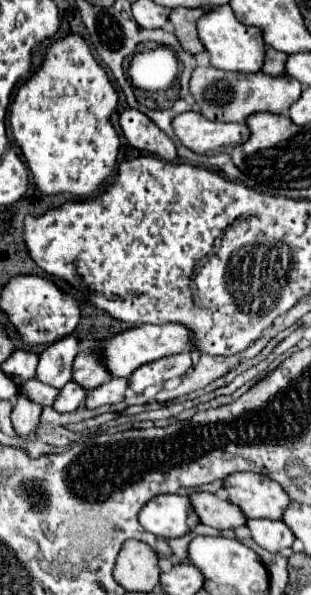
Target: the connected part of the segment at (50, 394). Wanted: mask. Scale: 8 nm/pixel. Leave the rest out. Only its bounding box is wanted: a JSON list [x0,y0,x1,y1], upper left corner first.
[19,378,59,406]

